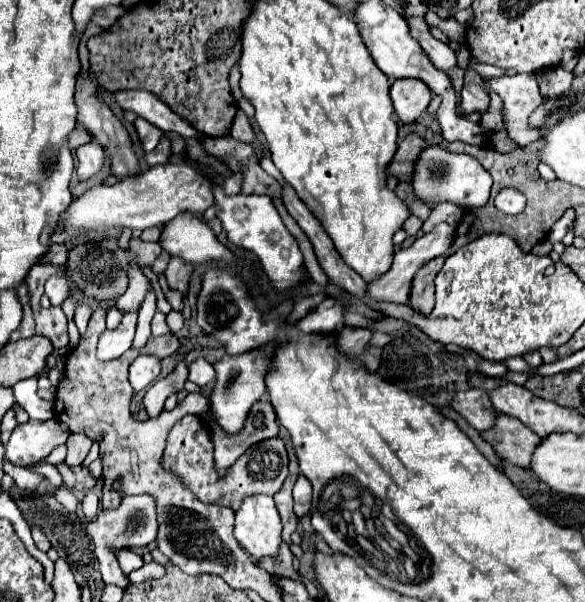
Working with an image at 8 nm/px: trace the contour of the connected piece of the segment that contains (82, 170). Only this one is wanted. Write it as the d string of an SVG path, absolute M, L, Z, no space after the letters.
M90 141L82 147L78 147L76 157L78 157L76 175L80 181L90 179L92 175L96 175L104 167L104 149L96 141Z

